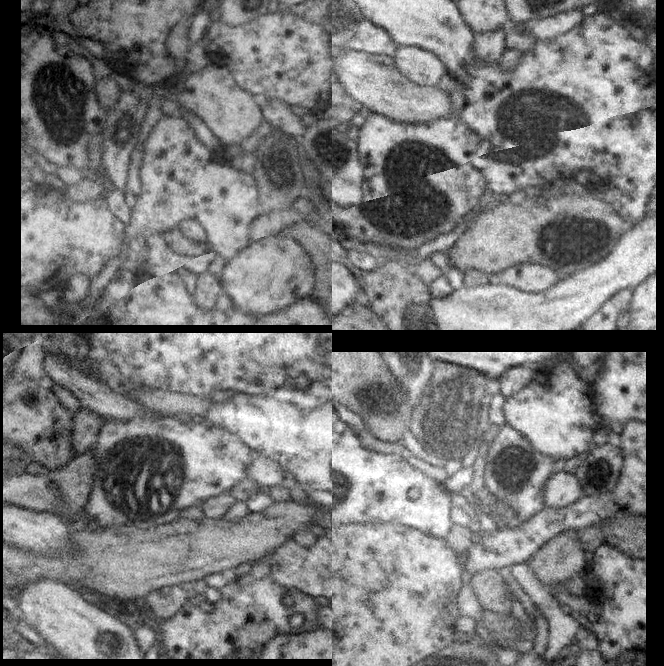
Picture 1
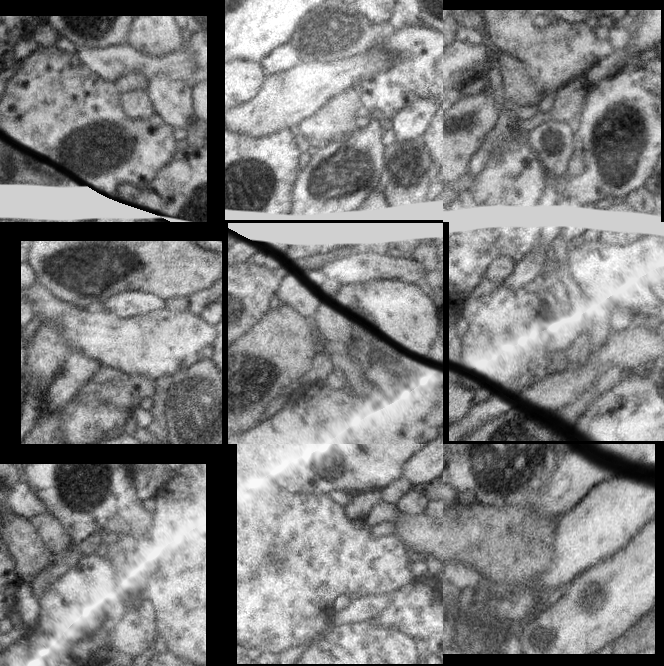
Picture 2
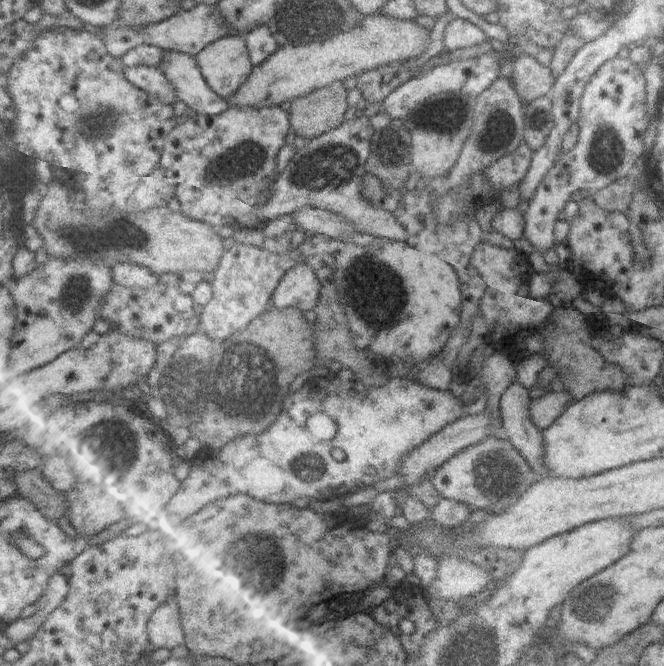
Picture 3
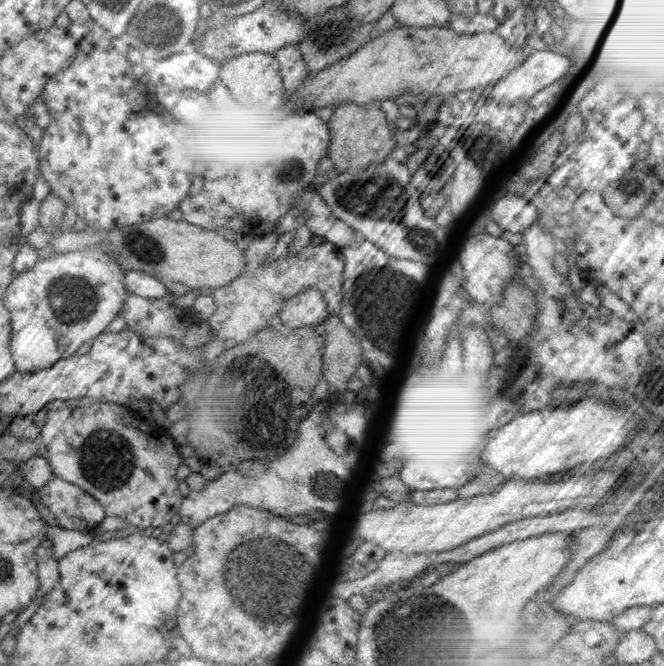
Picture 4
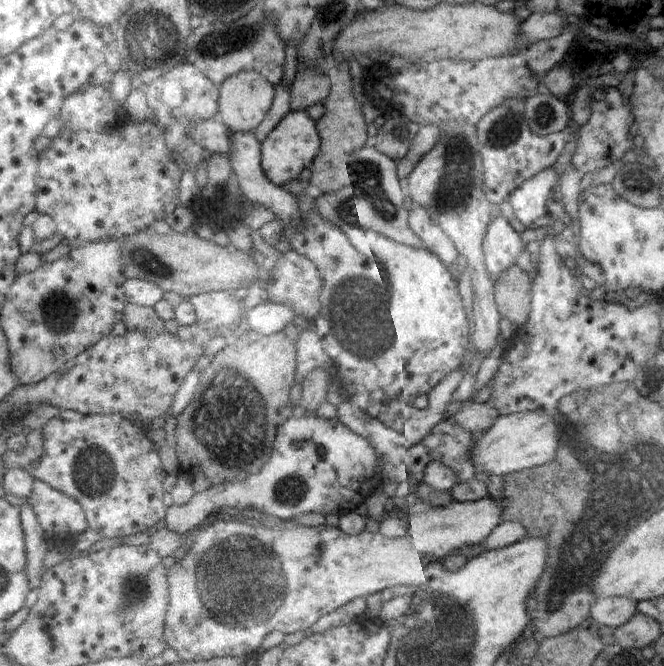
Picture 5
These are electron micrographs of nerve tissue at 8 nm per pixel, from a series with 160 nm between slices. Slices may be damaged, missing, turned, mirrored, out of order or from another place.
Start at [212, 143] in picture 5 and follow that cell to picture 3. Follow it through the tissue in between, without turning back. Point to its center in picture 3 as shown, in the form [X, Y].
[152, 80]

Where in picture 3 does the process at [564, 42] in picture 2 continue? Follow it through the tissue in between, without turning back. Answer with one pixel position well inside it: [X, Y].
[522, 11]

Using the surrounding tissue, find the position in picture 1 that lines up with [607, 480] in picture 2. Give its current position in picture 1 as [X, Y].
[54, 518]

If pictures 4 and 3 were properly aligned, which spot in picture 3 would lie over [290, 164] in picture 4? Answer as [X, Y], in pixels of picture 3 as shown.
[253, 146]

